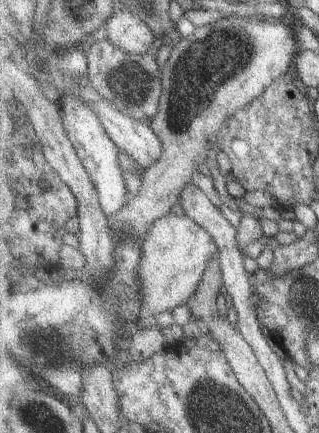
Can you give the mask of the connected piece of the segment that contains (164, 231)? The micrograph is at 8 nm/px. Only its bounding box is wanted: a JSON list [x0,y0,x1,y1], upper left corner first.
[138,212,220,323]

